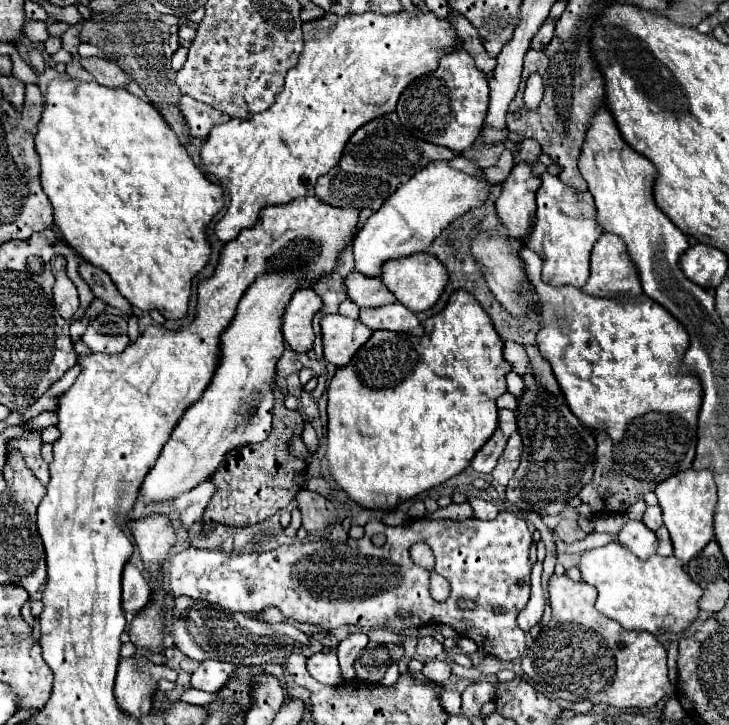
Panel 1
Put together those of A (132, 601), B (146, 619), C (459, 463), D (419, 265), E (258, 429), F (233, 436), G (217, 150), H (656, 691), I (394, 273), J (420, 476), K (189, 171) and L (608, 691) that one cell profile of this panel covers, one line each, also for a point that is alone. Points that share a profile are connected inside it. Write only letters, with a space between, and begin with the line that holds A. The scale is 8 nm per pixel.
A
B
C J
D I
E F
G
H L
K

